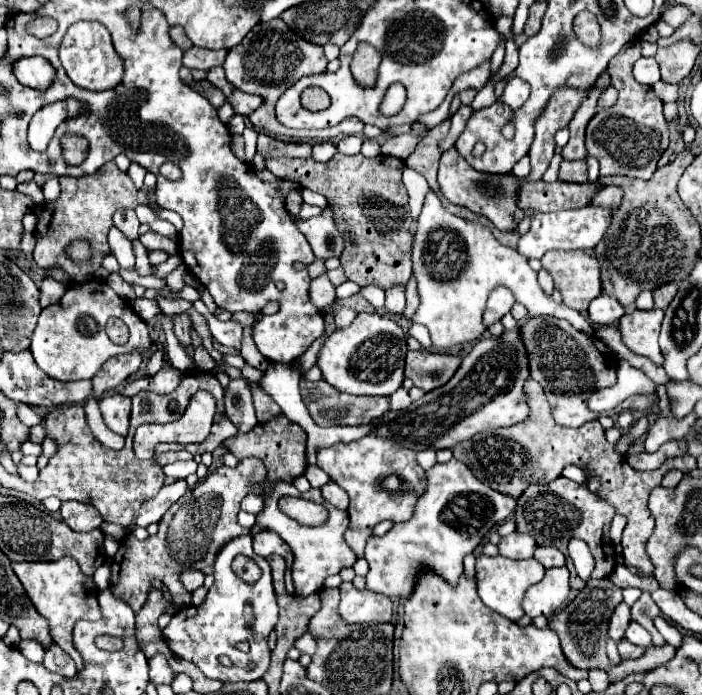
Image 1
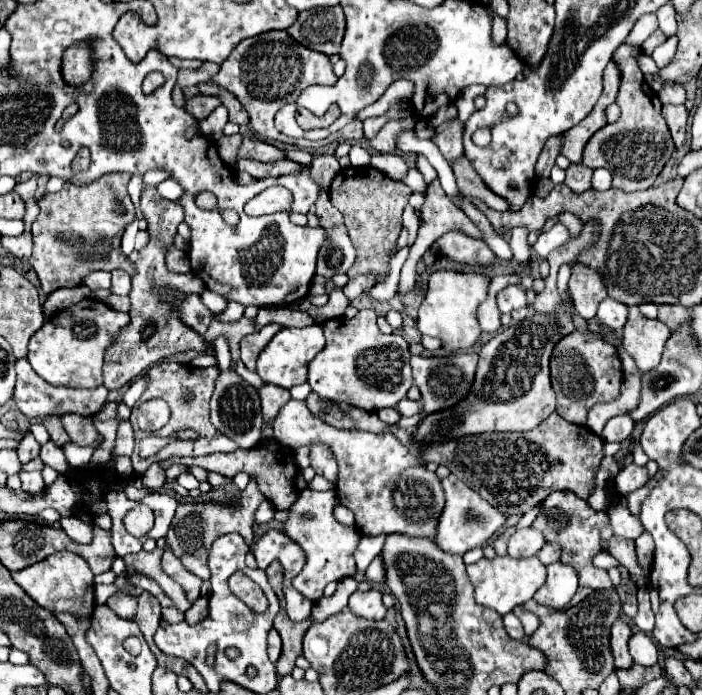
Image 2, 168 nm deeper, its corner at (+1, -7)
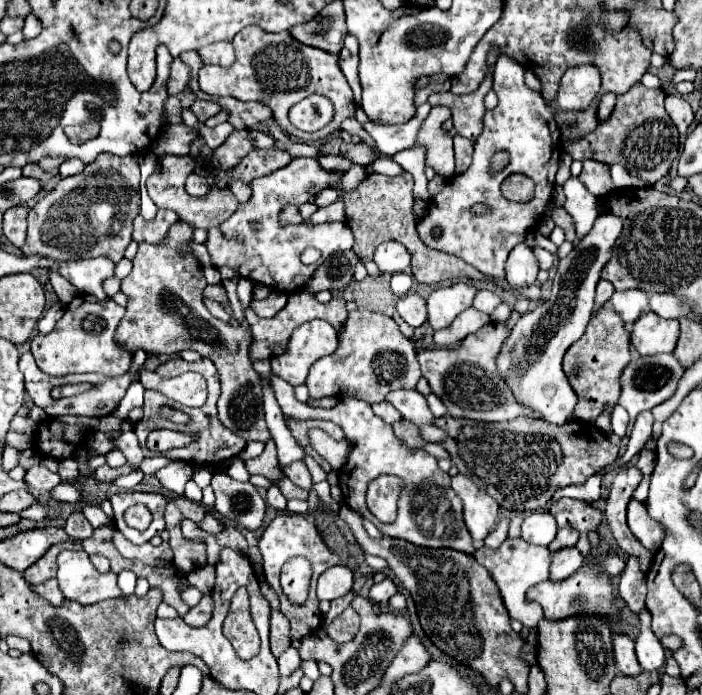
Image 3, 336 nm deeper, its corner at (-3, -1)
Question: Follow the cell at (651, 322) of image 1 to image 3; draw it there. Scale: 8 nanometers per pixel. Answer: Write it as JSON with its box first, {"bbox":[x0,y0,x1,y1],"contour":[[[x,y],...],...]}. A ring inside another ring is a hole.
{"bbox":[631,312,679,356],"contour":[[[655,312],[643,314],[633,326],[631,344],[641,356],[653,356],[661,352],[673,352],[677,344],[679,320],[665,320]]]}

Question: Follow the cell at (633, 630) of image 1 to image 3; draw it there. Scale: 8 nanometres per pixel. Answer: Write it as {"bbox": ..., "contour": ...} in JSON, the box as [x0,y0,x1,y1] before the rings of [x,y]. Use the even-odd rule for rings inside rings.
{"bbox":[635,616,665,672],"contour":[[[643,616],[639,628],[641,628],[641,634],[637,636],[635,652],[637,652],[641,668],[647,672],[661,670],[665,664],[665,650],[663,650],[659,638],[651,630],[651,618]]]}

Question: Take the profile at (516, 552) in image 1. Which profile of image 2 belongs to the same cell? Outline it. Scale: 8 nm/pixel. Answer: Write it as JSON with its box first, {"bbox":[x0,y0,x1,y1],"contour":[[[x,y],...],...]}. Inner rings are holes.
{"bbox":[507,528,545,558],"contour":[[[523,528],[523,530],[517,530],[509,538],[507,556],[511,556],[511,558],[529,558],[529,556],[535,556],[541,550],[543,544],[545,544],[543,534],[539,534],[539,530]]]}

